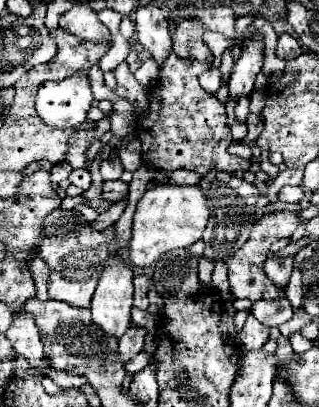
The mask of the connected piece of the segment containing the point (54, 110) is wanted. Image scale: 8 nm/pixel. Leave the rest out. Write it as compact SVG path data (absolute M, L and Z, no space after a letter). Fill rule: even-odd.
M74 73L74 77L58 83L46 81L38 89L36 109L50 127L66 129L86 119L92 99L88 73Z

